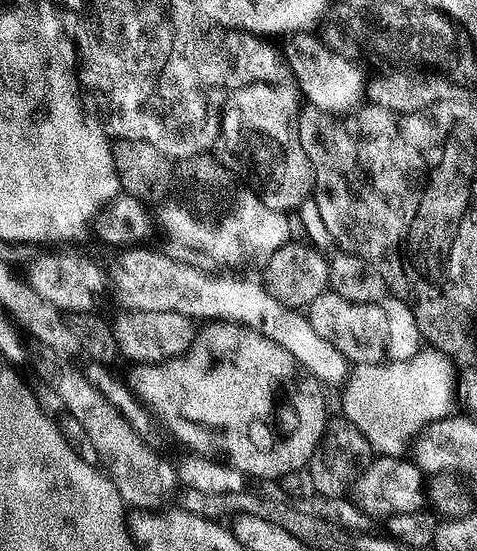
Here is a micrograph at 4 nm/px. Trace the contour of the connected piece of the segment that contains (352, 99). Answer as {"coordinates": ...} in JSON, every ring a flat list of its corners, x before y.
{"coordinates":[[302,36,297,39,298,43,294,46,294,55,289,55,288,70,292,75,294,73,293,81,301,90,303,97,307,103,310,102,315,111,325,112,330,116,346,116,351,112,357,111,363,105,362,89,368,86,368,82,362,79,362,70,357,66,357,61,351,60,345,54,338,53,337,49,325,46,318,38,310,38,314,36]]}

